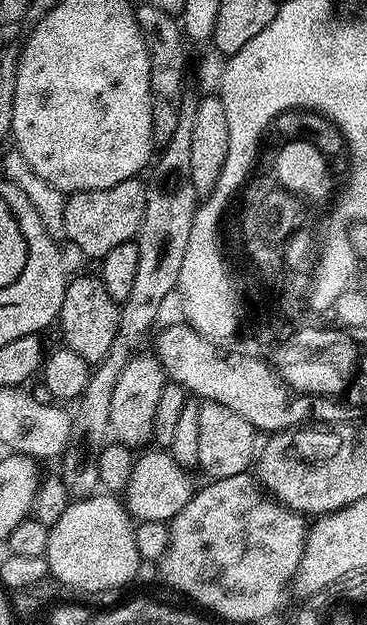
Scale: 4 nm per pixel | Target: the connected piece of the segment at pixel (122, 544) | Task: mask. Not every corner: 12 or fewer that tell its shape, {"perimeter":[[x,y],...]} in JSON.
{"perimeter":[[115,495],[73,499],[48,530],[50,576],[124,590],[142,567]]}

